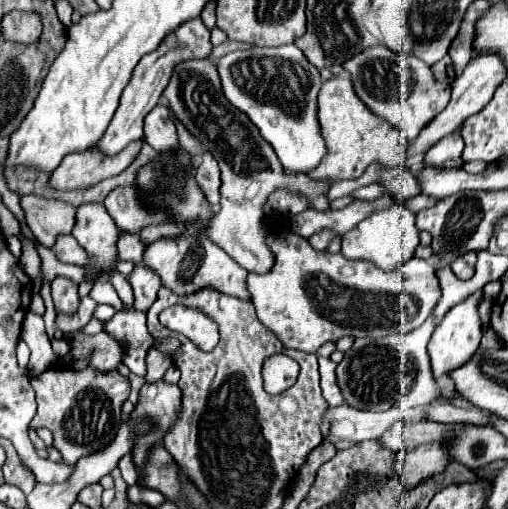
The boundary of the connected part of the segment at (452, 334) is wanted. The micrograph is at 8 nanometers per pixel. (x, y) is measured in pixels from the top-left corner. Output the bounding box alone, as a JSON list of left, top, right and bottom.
[429,292,483,378]

